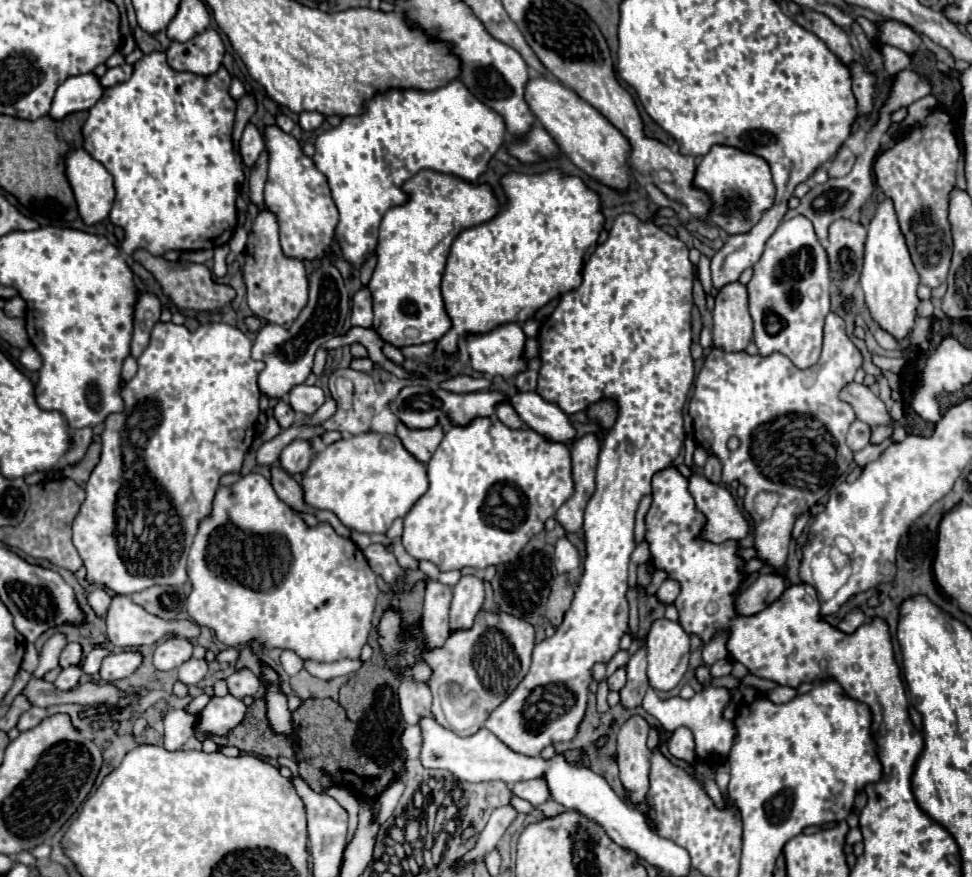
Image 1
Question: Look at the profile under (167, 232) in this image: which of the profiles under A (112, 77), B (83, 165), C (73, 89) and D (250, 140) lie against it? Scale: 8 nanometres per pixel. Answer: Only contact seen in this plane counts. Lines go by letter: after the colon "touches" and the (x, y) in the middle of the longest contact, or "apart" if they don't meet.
A: touches (122, 81)
B: touches (109, 173)
C: touches (97, 100)
D: touches (241, 159)

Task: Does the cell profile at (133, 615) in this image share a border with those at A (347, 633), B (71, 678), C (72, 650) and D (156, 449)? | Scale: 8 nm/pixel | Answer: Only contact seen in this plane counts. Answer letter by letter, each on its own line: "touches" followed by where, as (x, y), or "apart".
A: touches (194, 621)
B: apart
C: apart
D: touches (121, 594)

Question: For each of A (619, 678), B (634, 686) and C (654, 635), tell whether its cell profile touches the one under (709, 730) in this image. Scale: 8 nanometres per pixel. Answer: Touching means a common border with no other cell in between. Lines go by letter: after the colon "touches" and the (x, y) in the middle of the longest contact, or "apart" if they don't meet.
A: apart
B: touches (644, 695)
C: touches (654, 689)

